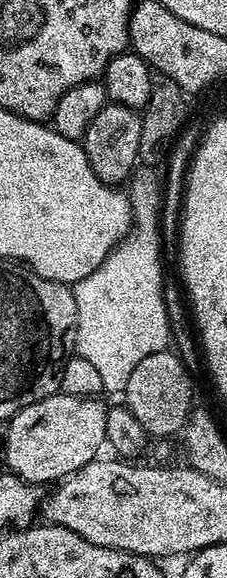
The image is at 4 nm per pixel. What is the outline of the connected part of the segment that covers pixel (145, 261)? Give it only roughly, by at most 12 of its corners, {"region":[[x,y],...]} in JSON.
{"region":[[133,171],[132,231],[72,288],[75,355],[122,394],[170,344],[162,180]]}

